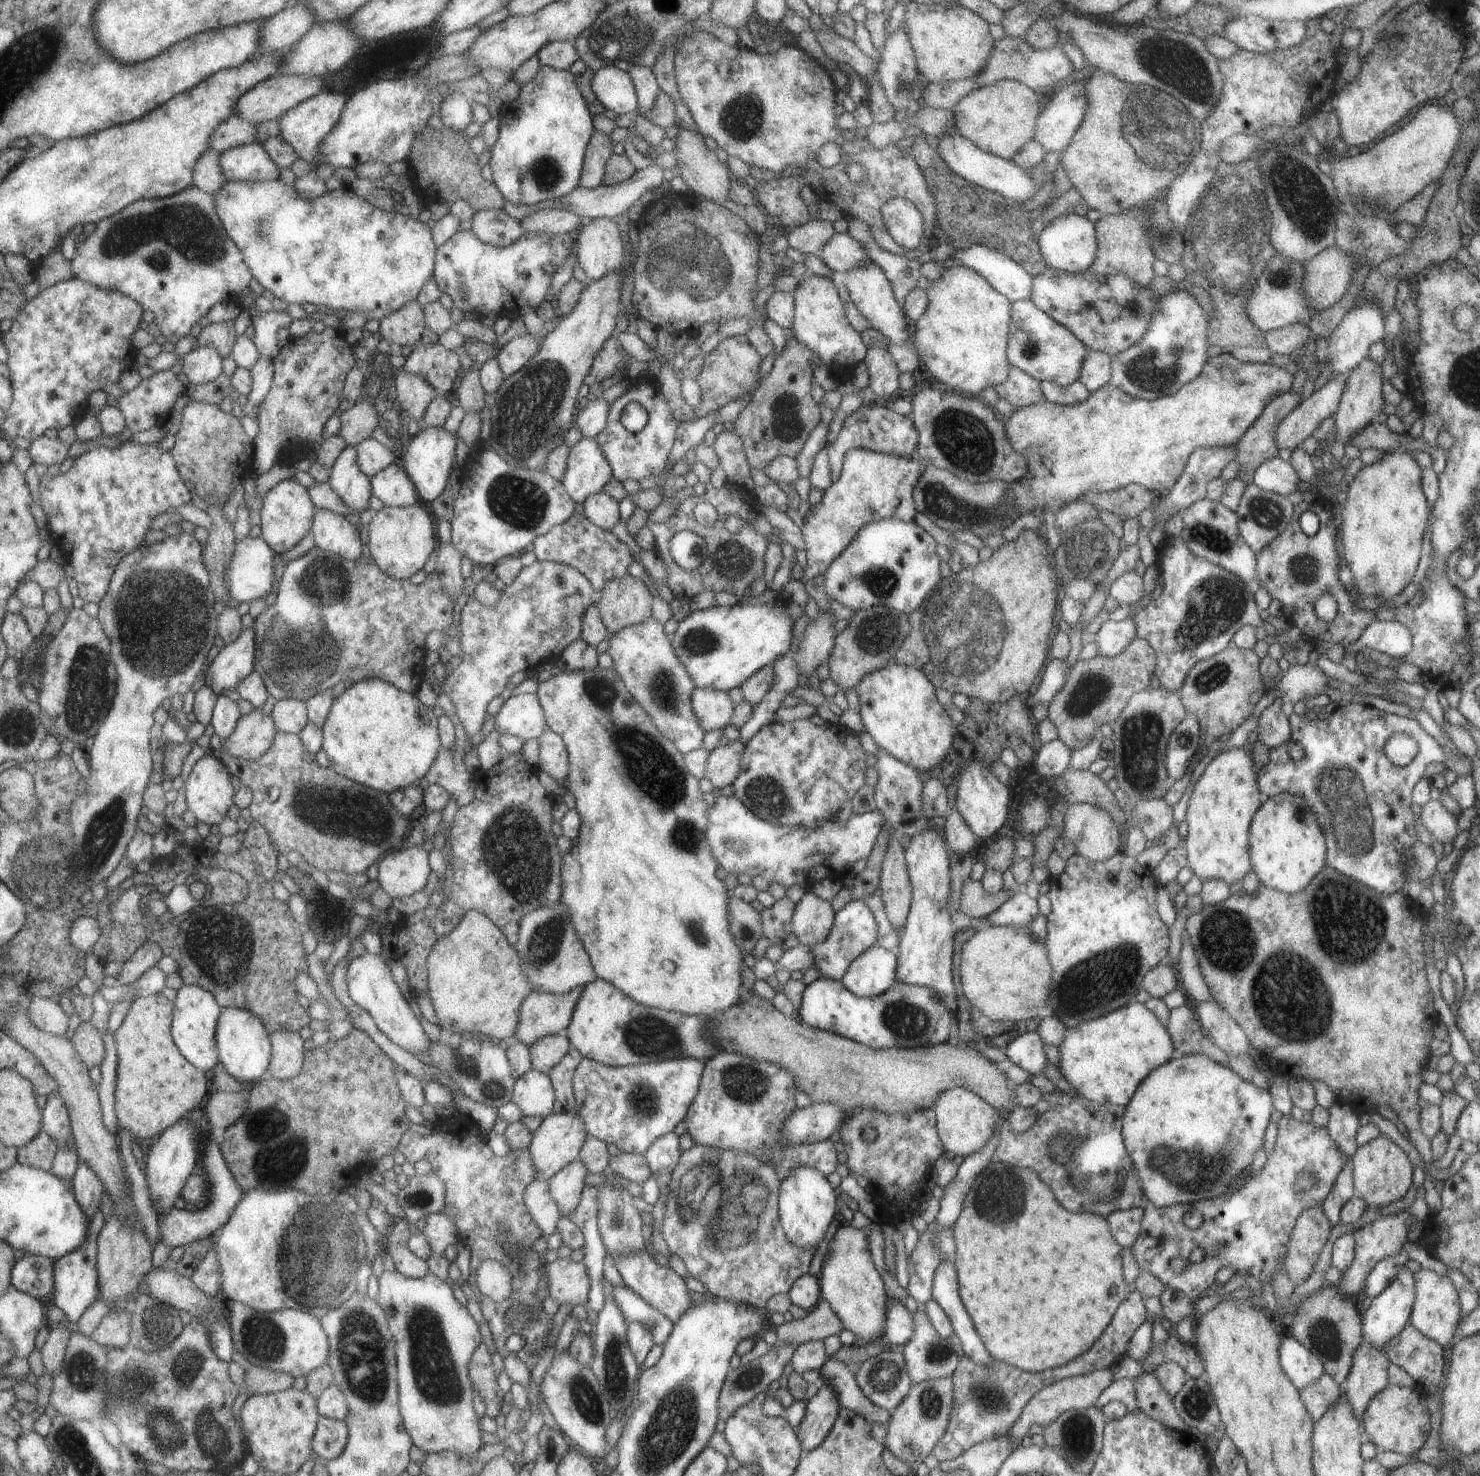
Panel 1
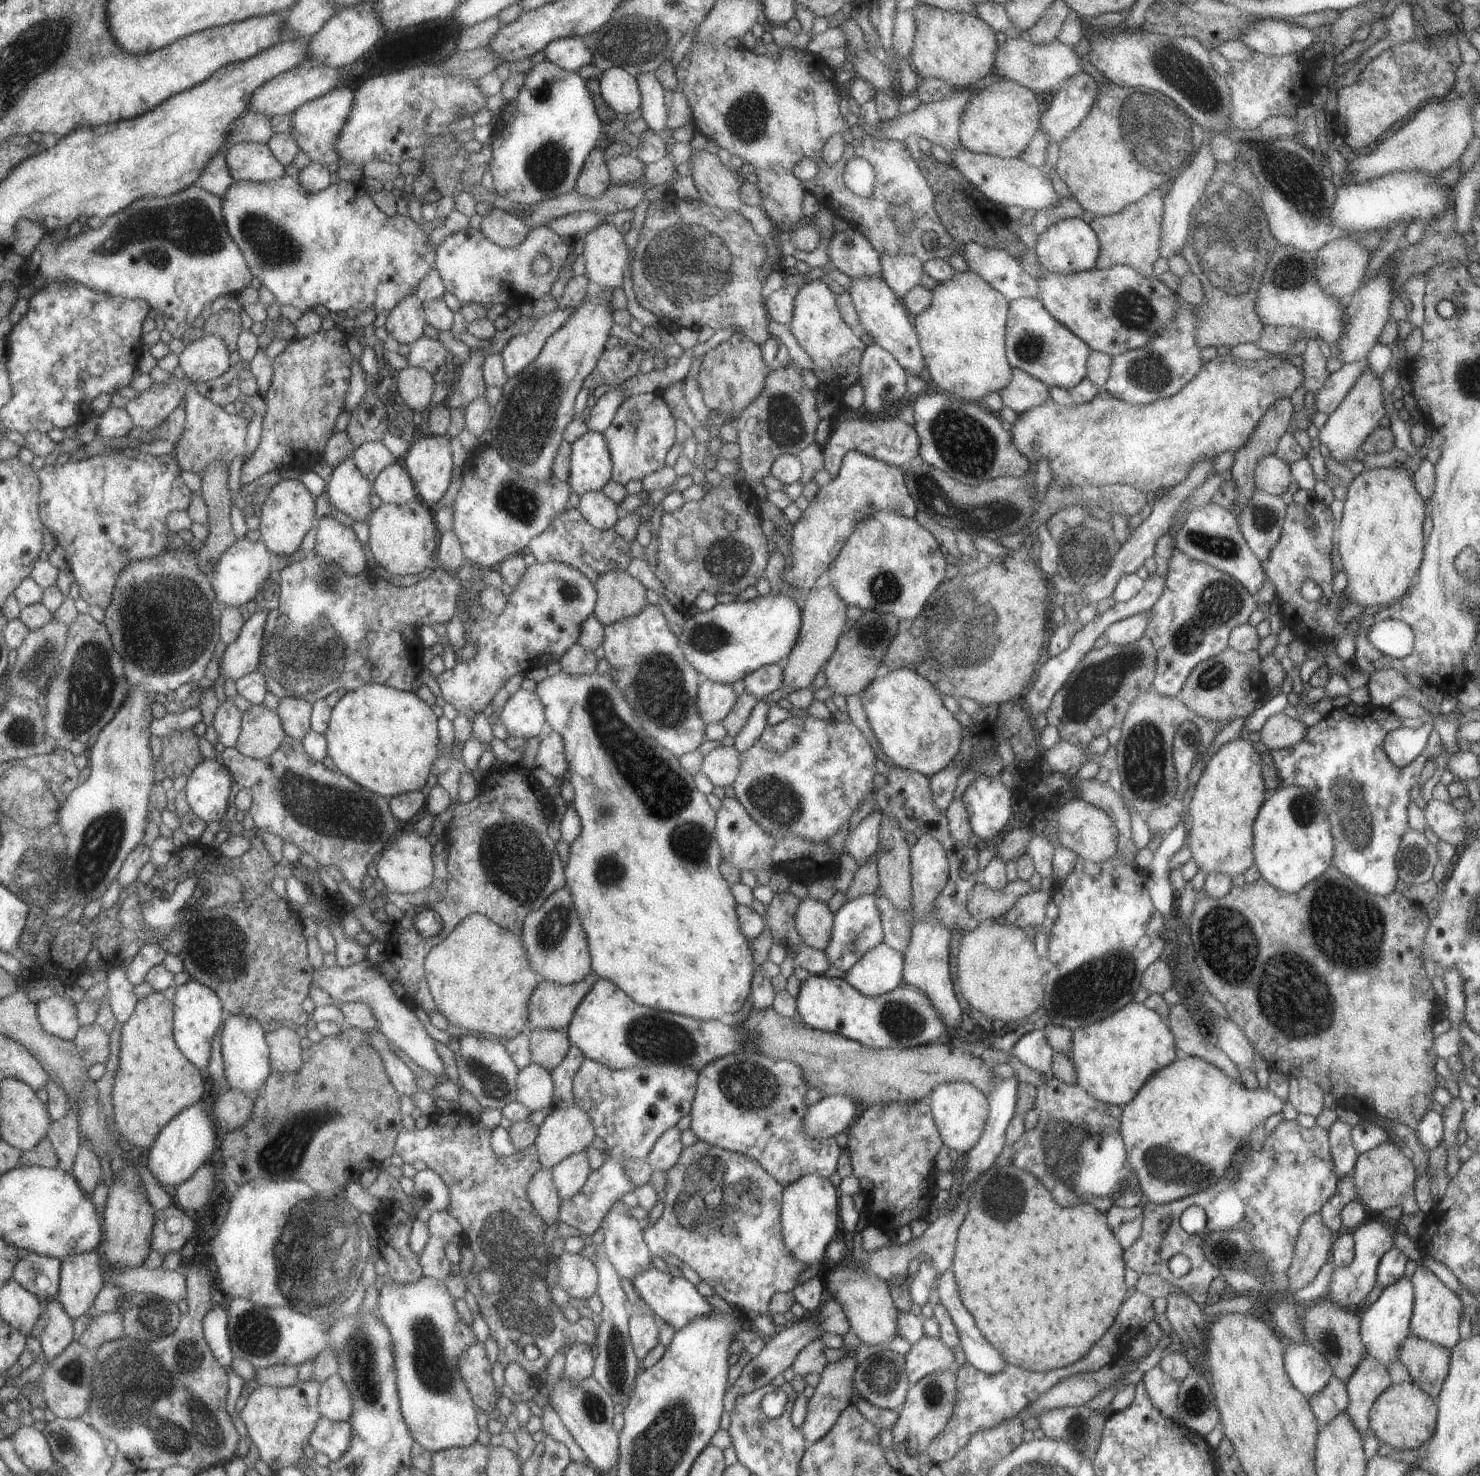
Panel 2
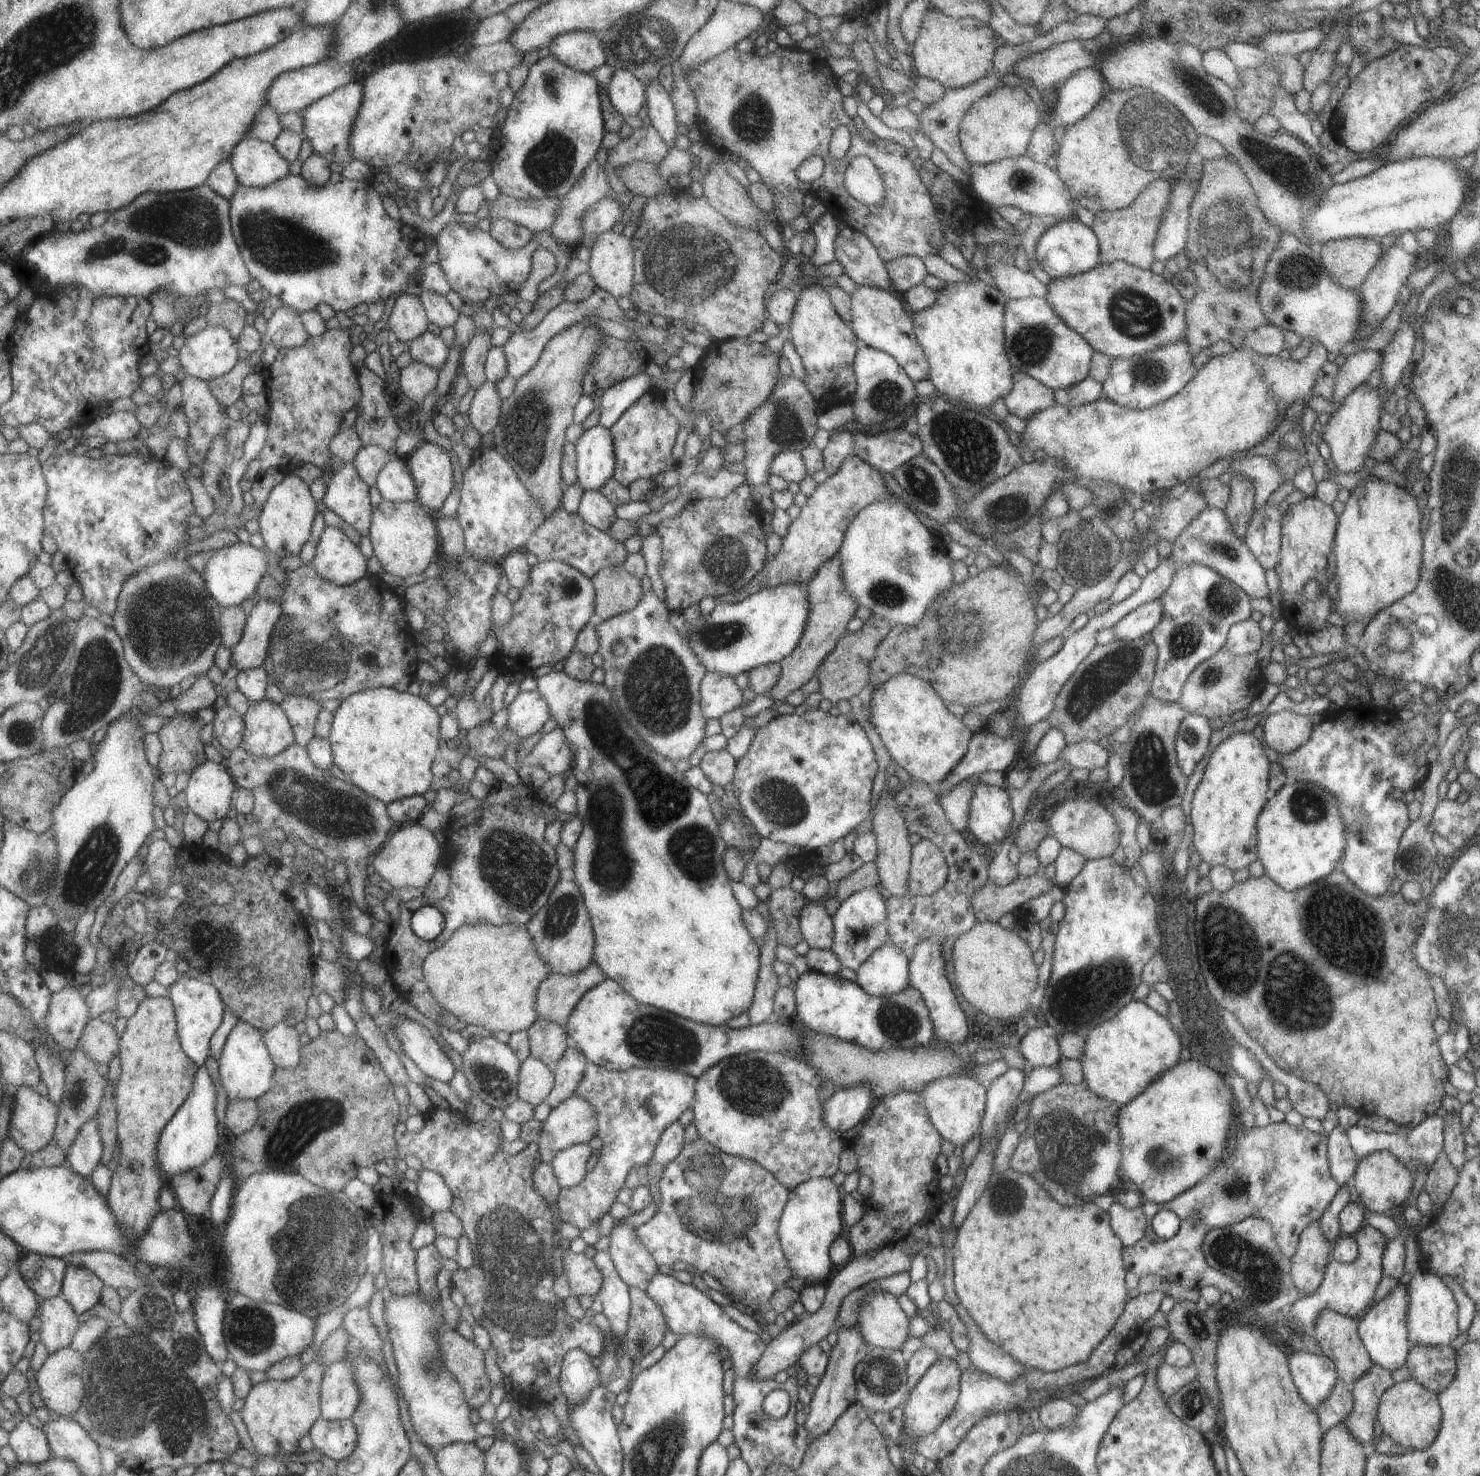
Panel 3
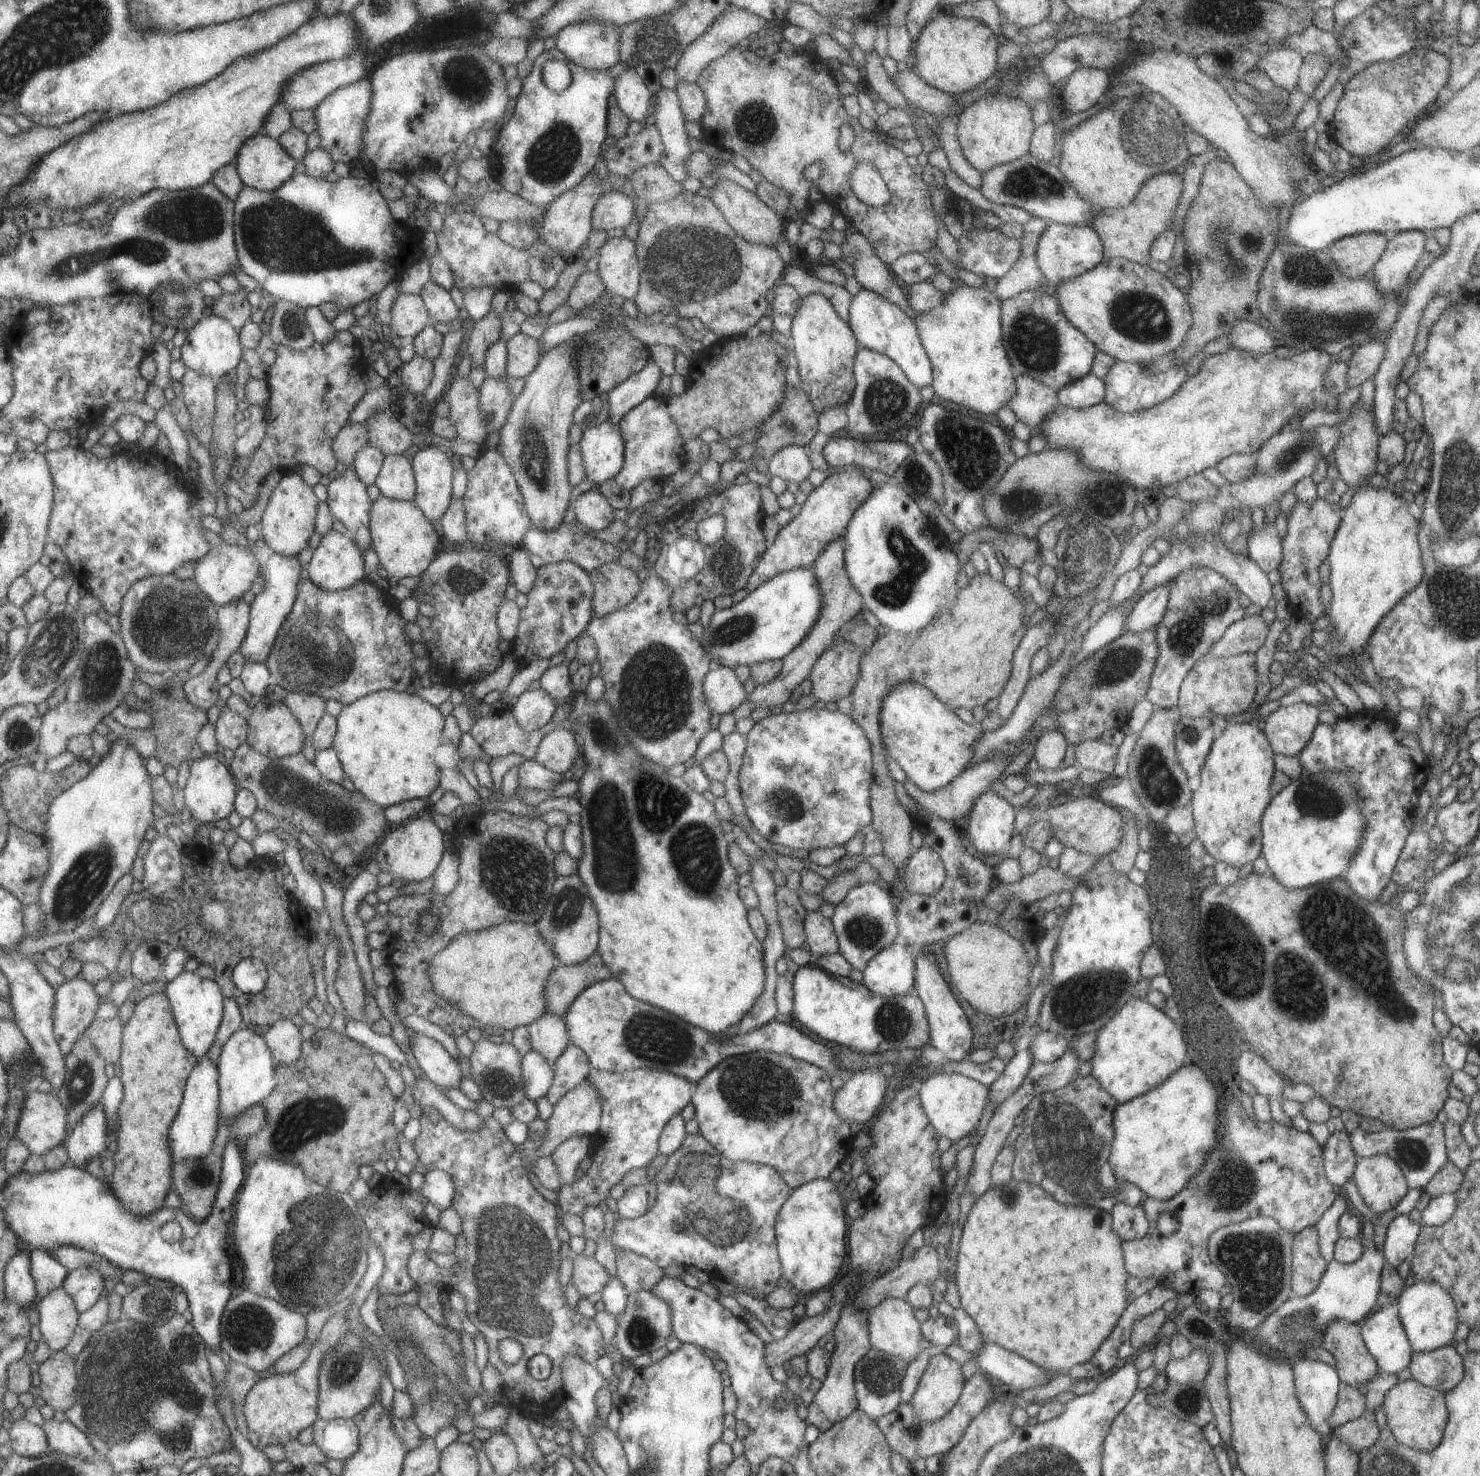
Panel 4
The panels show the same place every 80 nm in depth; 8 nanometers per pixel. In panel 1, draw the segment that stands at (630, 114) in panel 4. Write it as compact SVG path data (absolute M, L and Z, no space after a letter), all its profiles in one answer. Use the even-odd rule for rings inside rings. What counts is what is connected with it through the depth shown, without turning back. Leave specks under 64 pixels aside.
M613 65L602 66L590 80L595 98L606 108L607 115L621 116L638 108L636 92L627 72Z

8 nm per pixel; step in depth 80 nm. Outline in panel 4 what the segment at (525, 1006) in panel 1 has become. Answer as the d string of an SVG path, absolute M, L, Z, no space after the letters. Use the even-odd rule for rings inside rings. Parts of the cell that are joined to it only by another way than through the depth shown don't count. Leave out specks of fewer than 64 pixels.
M596 952L576 965L558 964L546 978L544 1013L563 1018L568 1006L584 988L611 977Z

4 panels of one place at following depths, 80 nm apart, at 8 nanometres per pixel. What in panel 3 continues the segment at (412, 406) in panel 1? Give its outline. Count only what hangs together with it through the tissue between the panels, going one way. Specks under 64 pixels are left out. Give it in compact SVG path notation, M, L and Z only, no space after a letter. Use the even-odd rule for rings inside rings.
M414 361L402 369L402 392L418 404L428 398L439 382L439 371L429 365Z

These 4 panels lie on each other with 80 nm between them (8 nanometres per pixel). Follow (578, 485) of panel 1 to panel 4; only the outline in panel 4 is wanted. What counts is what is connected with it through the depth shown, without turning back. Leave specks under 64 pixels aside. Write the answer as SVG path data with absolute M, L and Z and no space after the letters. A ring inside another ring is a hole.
M601 419L597 425L582 432L578 445L585 478L591 480L596 488L607 479L613 479L619 472L623 460L623 439L617 425Z

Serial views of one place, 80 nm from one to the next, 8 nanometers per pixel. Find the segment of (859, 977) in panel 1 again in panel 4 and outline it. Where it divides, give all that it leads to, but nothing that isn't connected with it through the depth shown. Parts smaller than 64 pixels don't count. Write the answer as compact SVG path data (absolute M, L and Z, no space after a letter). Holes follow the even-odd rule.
M901 941L880 950L861 971L861 984L873 994L882 997L912 992L914 956L907 952Z

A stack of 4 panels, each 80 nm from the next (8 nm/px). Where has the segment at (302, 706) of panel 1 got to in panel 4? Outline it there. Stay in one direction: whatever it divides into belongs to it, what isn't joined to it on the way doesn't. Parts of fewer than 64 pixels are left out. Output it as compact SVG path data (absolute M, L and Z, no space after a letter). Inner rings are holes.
M295 691L287 692L283 701L287 706L290 706L291 712L294 712L294 715L299 719L306 734L302 751L307 755L307 758L314 762L316 757L314 736L325 714L326 700L319 695Z

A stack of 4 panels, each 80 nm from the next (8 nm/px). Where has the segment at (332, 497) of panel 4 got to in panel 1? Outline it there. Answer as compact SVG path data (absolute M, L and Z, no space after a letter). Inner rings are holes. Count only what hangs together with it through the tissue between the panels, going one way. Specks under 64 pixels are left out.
M347 445L345 450L340 452L335 466L330 470L329 481L346 505L356 510L356 514L369 509L369 500L374 495L372 478L360 466L356 446Z

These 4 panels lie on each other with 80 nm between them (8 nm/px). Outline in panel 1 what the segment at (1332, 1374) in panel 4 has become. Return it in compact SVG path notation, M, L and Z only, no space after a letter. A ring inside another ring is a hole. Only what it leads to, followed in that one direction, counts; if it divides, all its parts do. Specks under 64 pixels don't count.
M1286 1332L1280 1337L1278 1361L1291 1384L1299 1390L1312 1385L1324 1372L1318 1358L1293 1335Z

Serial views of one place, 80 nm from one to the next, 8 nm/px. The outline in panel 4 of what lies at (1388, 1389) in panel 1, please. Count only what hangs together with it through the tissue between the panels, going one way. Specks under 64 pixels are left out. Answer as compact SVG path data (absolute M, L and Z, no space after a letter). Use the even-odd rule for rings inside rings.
M1412 1378L1397 1382L1385 1391L1379 1405L1385 1414L1386 1426L1396 1438L1398 1445L1427 1452L1439 1444L1447 1420L1444 1396L1442 1392L1419 1384Z

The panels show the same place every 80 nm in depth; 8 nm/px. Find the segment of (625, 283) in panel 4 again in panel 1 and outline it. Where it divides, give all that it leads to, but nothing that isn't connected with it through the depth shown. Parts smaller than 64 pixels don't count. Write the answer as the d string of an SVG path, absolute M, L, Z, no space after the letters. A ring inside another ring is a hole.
M611 217L590 219L589 222L579 228L574 237L576 261L589 281L594 281L613 271L617 271L618 274L623 271L626 260L623 256L623 244L621 244L615 221Z

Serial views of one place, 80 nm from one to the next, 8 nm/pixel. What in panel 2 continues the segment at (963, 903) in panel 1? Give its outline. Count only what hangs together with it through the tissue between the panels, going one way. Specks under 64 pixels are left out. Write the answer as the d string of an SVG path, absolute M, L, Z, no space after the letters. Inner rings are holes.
M1015 879L1001 890L993 890L983 882L975 882L966 900L966 909L978 923L984 920L995 921L1021 896L1031 892L1027 881Z

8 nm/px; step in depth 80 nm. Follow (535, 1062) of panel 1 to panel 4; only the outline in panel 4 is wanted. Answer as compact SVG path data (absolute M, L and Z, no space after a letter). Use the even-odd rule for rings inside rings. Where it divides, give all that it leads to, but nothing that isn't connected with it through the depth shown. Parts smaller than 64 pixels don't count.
M543 1013L527 1026L527 1030L530 1050L540 1054L551 1065L563 1054L569 1042L564 1019L551 1013Z

